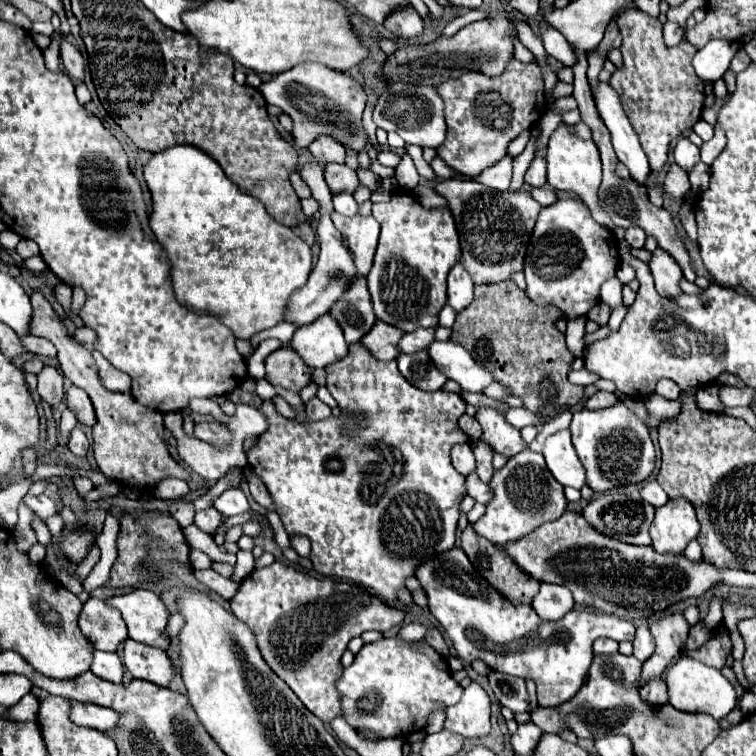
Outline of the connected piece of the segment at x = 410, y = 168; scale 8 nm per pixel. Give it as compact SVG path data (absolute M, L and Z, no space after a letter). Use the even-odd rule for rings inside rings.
M404 154L404 156L402 156L402 162L400 162L400 166L396 168L396 180L398 180L400 188L404 188L404 190L406 190L406 188L412 190L412 188L418 184L420 176L418 176L418 172L416 172L416 168L414 168L414 162L412 162L410 154Z

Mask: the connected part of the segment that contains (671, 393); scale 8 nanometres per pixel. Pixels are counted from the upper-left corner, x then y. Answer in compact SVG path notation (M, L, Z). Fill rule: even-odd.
M662 378L658 384L656 384L656 394L660 394L662 398L666 398L666 400L676 400L678 396L680 396L680 388L678 388L678 384L674 384L672 380L668 380L668 378Z

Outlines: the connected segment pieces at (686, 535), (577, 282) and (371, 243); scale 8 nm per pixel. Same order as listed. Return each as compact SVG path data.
M668 500L666 506L656 510L656 518L650 526L652 548L658 552L682 554L686 544L694 540L700 532L700 524L696 520L694 506L684 500Z
M558 200L540 210L526 250L526 296L536 306L556 306L564 318L586 316L600 302L600 286L616 276L620 254L612 230L600 226L580 200Z
M338 212L332 214L334 226L342 234L342 242L348 248L354 266L362 276L368 276L378 244L378 222L374 216L342 216Z

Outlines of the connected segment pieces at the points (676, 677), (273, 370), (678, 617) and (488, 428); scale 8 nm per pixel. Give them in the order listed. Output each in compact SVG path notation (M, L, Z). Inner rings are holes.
M680 656L666 672L666 686L668 686L668 700L674 708L682 712L694 714L710 714L714 720L724 718L736 706L736 692L732 684L722 676L720 670L710 668L690 656Z
M288 346L272 352L264 360L264 366L266 366L266 380L274 386L282 386L298 392L306 384L310 384L310 368Z
M670 614L658 622L650 624L650 632L656 642L654 654L642 664L642 674L638 680L638 688L648 684L654 678L660 678L662 672L670 666L670 662L682 654L682 646L688 638L688 622L682 614Z
M480 406L476 420L482 426L482 440L498 454L512 458L520 450L524 450L524 442L520 438L520 430L510 426L494 408Z

